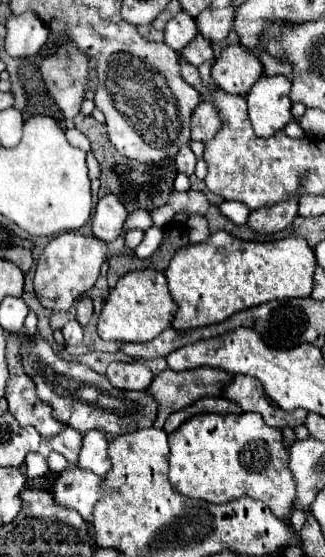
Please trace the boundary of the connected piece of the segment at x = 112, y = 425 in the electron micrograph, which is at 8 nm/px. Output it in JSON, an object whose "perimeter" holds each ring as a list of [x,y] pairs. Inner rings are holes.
{"perimeter":[[[18,332],[24,336],[26,344],[20,348],[20,358],[24,364],[24,372],[30,376],[30,380],[36,386],[36,398],[52,408],[52,416],[56,420],[62,420],[64,424],[72,426],[80,434],[86,434],[90,430],[100,430],[110,436],[120,436],[130,430],[150,428],[158,414],[158,402],[148,390],[142,392],[128,392],[114,388],[106,376],[90,370],[84,364],[68,362],[62,356],[58,356],[46,340],[34,332]],[[88,390],[96,390],[96,398],[88,398]]]}

